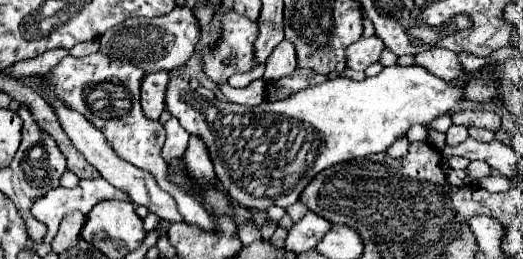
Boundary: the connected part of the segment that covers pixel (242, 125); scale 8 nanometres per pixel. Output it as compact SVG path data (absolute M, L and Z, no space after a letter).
M394 65L394 67L384 67L376 77L366 77L364 81L338 77L332 81L324 81L322 85L298 91L296 95L284 101L264 101L256 107L220 101L218 109L216 103L204 99L200 93L190 89L184 77L172 75L172 79L166 85L166 109L180 121L180 125L188 133L200 135L204 139L224 191L232 199L236 199L242 207L258 207L264 211L270 205L288 207L294 201L298 201L302 189L312 181L314 175L318 175L326 167L356 157L366 157L370 153L386 151L386 147L390 147L394 139L406 135L412 125L424 125L428 129L430 145L434 145L436 149L446 147L444 133L430 129L430 123L440 115L452 115L456 107L466 101L464 93L474 77L476 73L468 73L462 69L458 77L460 83L454 85L442 77L432 75L428 69L420 65L408 65L408 67Z

